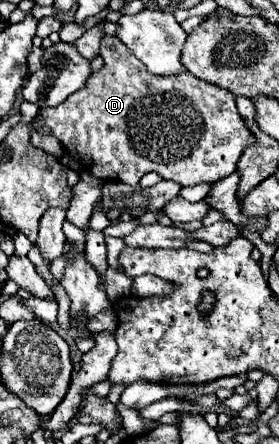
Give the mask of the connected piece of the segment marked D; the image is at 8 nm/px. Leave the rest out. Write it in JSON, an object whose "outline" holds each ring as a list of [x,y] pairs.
{"outline":[[[110,35],[100,41],[100,55],[104,59],[104,67],[92,73],[88,87],[84,87],[84,91],[76,91],[76,95],[70,95],[56,107],[40,109],[34,119],[36,131],[48,127],[68,153],[80,155],[80,167],[96,175],[100,181],[138,185],[142,175],[154,171],[162,179],[170,179],[180,185],[198,185],[216,183],[236,171],[236,163],[242,151],[254,143],[254,135],[242,123],[234,101],[236,97],[230,91],[212,87],[188,71],[168,77],[152,75],[144,63],[132,55],[132,51],[124,49],[124,43]]]}

